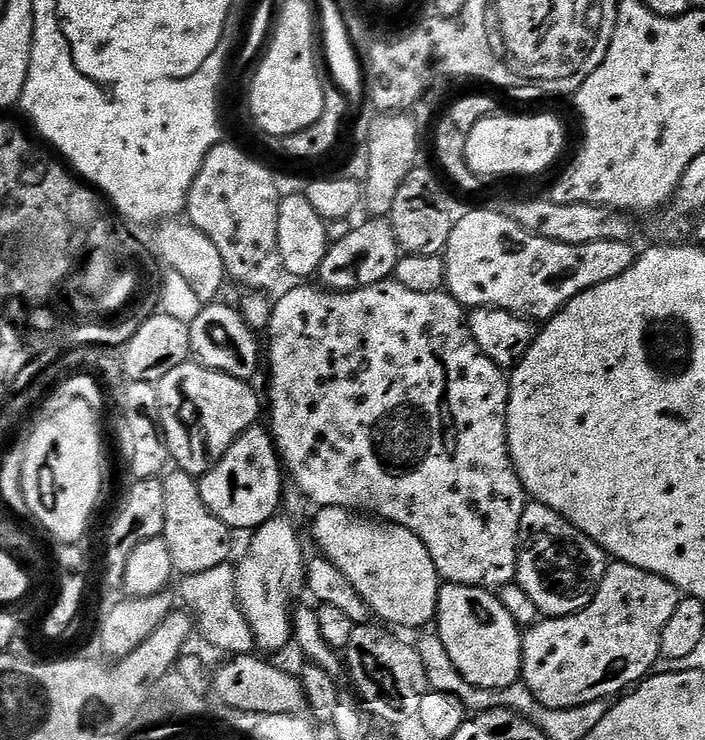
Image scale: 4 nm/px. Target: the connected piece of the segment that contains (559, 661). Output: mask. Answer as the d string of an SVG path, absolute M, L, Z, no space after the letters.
M619 562L609 563L606 574L602 578L602 582L596 591L596 597L594 597L585 608L578 610L572 616L541 618L523 633L522 670L520 671L522 683L534 694L537 705L549 710L586 706L586 702L598 702L599 700L608 700L609 698L619 697L625 690L639 685L641 681L655 669L652 667L655 666L656 660L659 661L661 659L660 647L662 646L662 630L666 630L666 622L670 622L671 616L674 615L674 610L678 610L681 599L682 593L680 589L676 588L666 578L662 578L658 574L650 574L638 566L630 566L629 564L621 564Z

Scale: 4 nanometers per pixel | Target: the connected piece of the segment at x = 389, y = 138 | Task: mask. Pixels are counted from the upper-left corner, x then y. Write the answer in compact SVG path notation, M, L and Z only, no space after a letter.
M388 114L383 117L384 121L377 126L372 132L372 137L366 141L366 147L369 152L369 177L362 183L362 204L366 209L367 215L372 218L388 218L392 215L392 207L394 206L394 198L398 195L398 190L402 186L402 182L406 182L406 178L412 173L413 168L417 167L418 160L416 155L420 152L420 136L416 133L416 124L411 120L408 114Z

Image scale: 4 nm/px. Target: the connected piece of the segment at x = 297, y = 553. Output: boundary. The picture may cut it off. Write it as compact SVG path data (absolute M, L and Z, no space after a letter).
M273 518L267 520L261 528L251 533L252 541L248 544L248 553L241 558L236 568L236 593L240 599L240 608L244 611L245 618L252 627L252 638L257 645L264 648L284 648L290 644L290 608L288 603L292 596L296 596L306 584L306 555L300 545L300 536L296 528L291 524L293 521Z

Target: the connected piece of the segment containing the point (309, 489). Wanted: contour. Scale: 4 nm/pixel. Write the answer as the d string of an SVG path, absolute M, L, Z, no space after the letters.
M389 278L378 282L374 286L366 286L365 288L355 288L352 292L334 292L323 286L315 286L311 288L311 283L304 282L301 288L292 288L279 301L278 299L272 305L272 317L266 329L266 337L268 336L268 344L266 340L266 368L272 371L272 377L268 380L268 400L266 396L266 408L272 411L272 424L270 423L270 431L272 438L276 442L277 449L280 453L281 461L292 474L293 480L296 482L295 487L303 492L309 501L312 500L316 506L320 508L346 508L349 510L363 510L365 513L371 514L373 517L379 518L390 524L401 524L406 530L410 530L422 542L422 546L426 546L426 550L430 554L430 558L434 562L436 572L439 574L441 581L449 584L469 584L475 588L486 588L489 590L499 590L505 584L513 583L516 579L516 563L518 562L518 554L520 553L520 523L522 522L522 514L526 503L526 493L522 482L518 478L518 474L514 470L514 462L510 458L510 450L508 449L508 381L505 369L500 368L490 358L486 358L486 354L482 354L482 350L478 346L478 342L474 342L474 338L468 329L468 321L466 319L466 309L464 305L455 300L454 297L448 295L447 291L441 290L431 292L430 294L417 294L415 290L406 290L406 286L402 286L395 278Z

